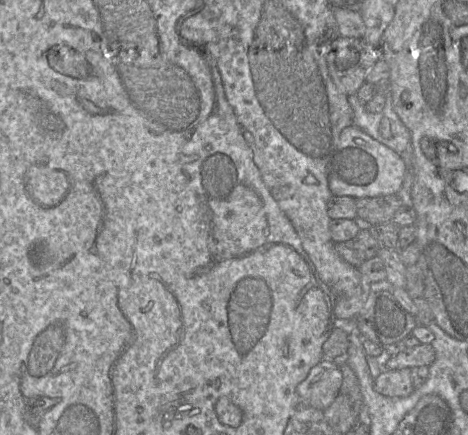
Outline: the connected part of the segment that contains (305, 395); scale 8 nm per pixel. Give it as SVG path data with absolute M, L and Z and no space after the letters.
M323 359L298 384L296 393L299 398L299 404L321 411L326 410L337 397L342 380L339 364Z

